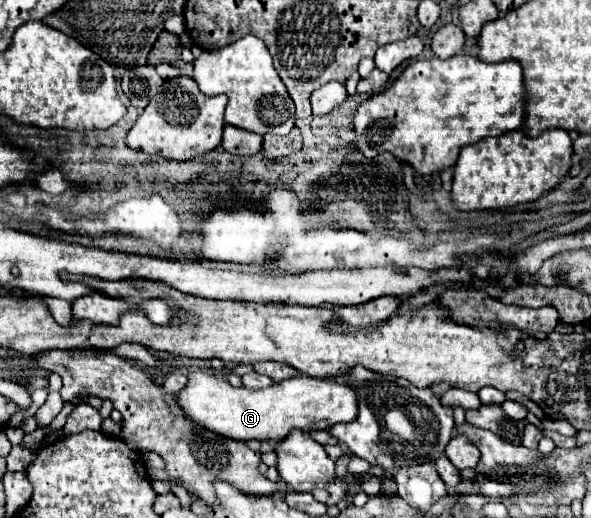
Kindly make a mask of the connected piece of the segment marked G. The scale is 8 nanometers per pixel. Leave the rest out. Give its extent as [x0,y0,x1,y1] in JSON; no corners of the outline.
[177,370,357,442]

